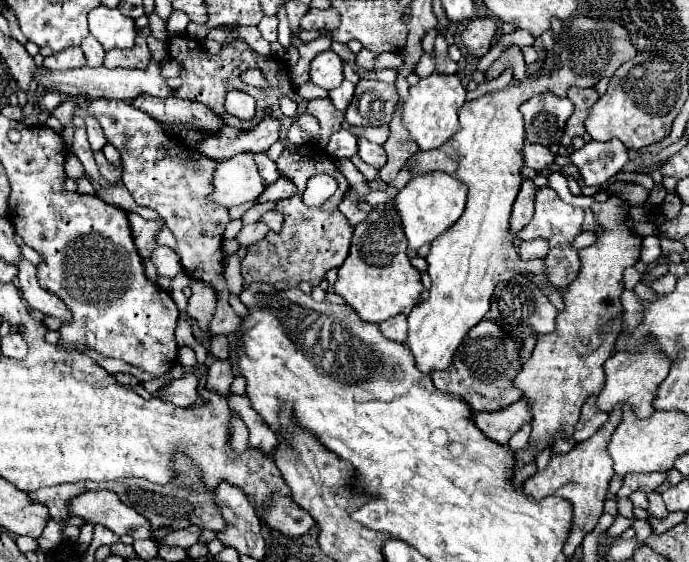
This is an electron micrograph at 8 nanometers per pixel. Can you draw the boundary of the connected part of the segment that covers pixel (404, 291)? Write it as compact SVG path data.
M394 202L378 206L378 210L368 214L364 224L354 228L350 254L338 268L338 280L334 286L334 292L342 296L364 322L372 324L380 324L388 318L404 314L406 310L410 312L412 306L418 304L424 290L418 270L406 256L404 232L400 230L400 220L392 206Z

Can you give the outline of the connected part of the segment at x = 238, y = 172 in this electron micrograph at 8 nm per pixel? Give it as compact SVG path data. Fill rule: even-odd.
M238 154L230 160L218 162L212 178L208 202L230 208L254 200L264 190L252 154Z

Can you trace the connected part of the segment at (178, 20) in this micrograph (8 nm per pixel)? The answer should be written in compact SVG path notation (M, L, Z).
M174 10L174 12L170 14L168 22L166 22L166 28L168 28L170 36L184 34L184 30L186 30L188 22L190 22L190 18L188 18L188 14L186 14L186 12L182 12L182 10Z

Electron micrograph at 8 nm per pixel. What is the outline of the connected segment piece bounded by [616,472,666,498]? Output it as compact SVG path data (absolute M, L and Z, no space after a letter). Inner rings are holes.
M662 472L662 474L634 474L632 478L624 478L624 484L622 484L622 488L618 490L618 498L628 498L632 492L636 492L636 490L644 490L644 492L652 492L652 490L656 490L656 486L660 484L660 482L664 482L664 478L666 478L666 474Z

